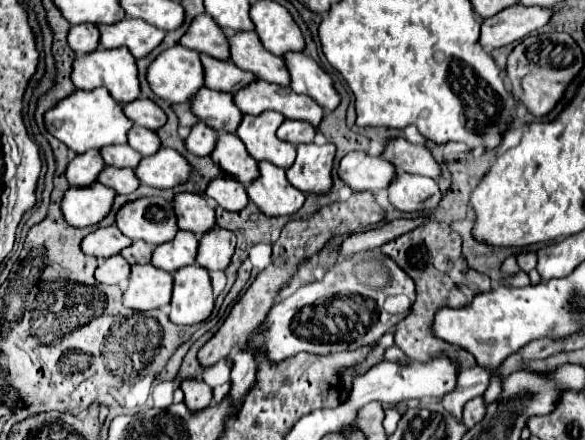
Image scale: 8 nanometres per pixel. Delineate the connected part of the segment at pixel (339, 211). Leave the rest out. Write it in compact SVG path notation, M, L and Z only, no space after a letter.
M363 191L363 193L355 193L349 201L339 201L339 203L321 207L309 221L289 221L283 227L279 239L273 243L273 263L257 275L257 279L251 283L251 287L235 303L235 307L231 309L229 317L219 327L219 331L199 349L199 353L197 353L199 365L211 367L211 365L223 361L231 353L233 345L239 345L239 349L247 349L249 337L253 337L253 333L261 327L261 321L265 321L269 309L273 307L275 297L291 281L291 277L297 273L299 265L305 259L311 259L315 253L319 253L339 233L365 231L383 219L385 219L385 209L375 201L373 193Z

